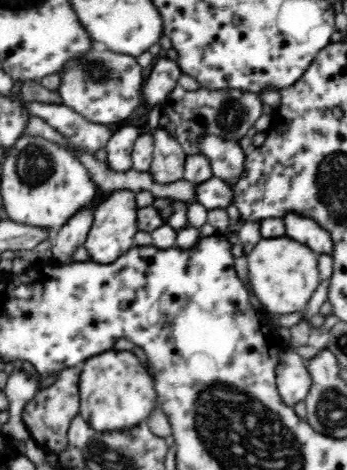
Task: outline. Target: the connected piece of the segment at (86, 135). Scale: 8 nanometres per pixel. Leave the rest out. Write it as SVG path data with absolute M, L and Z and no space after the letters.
M31 101L27 103L31 115L41 117L55 127L59 133L69 137L71 145L81 147L89 153L106 147L109 138L114 134L116 127L109 124L96 124L83 115L72 111L65 105Z

